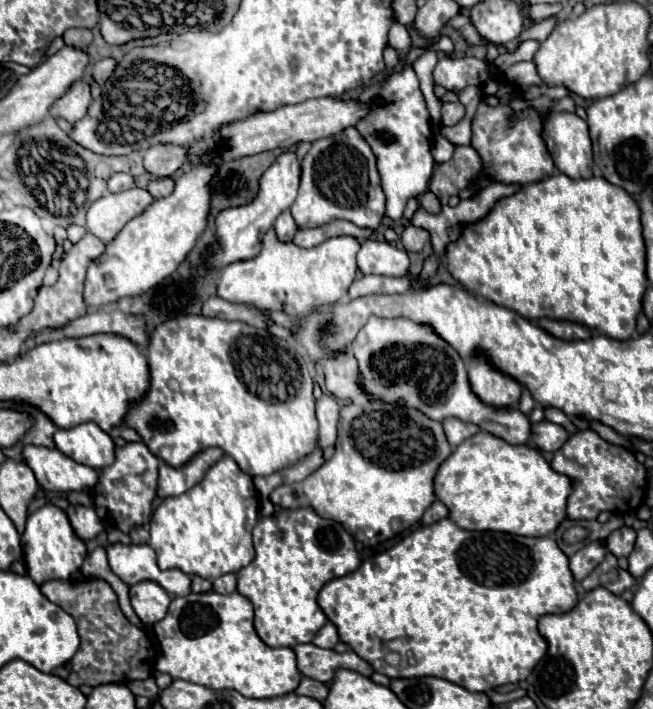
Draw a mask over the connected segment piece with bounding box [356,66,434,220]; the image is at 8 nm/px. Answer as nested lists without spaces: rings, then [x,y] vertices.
[[[412,66],[400,74],[394,74],[384,84],[378,96],[386,98],[388,104],[382,108],[374,106],[370,114],[356,124],[356,128],[362,132],[362,136],[366,136],[368,144],[374,148],[374,154],[378,156],[382,188],[388,198],[386,216],[390,216],[392,220],[400,220],[408,198],[426,192],[432,176],[434,158],[430,152],[430,142],[432,142],[430,114]]]

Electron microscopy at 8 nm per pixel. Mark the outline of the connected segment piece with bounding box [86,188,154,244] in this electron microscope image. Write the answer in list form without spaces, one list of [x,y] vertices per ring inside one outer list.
[[[130,188],[118,194],[106,194],[92,202],[86,214],[86,228],[90,234],[98,236],[102,242],[112,242],[118,232],[130,222],[132,218],[140,216],[154,198],[148,190]]]

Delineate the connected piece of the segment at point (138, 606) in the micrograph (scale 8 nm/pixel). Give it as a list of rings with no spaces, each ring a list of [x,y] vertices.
[[[146,580],[130,586],[130,602],[144,624],[154,624],[166,616],[170,596],[160,584]]]

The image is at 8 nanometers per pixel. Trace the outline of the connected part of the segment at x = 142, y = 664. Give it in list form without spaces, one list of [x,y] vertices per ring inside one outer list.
[[[80,578],[80,580],[52,580],[40,586],[42,594],[66,610],[78,624],[80,648],[74,658],[68,662],[66,682],[72,686],[88,684],[100,686],[110,682],[134,682],[146,680],[156,668],[156,654],[146,632],[130,624],[120,606],[114,590],[108,582],[98,578]]]

